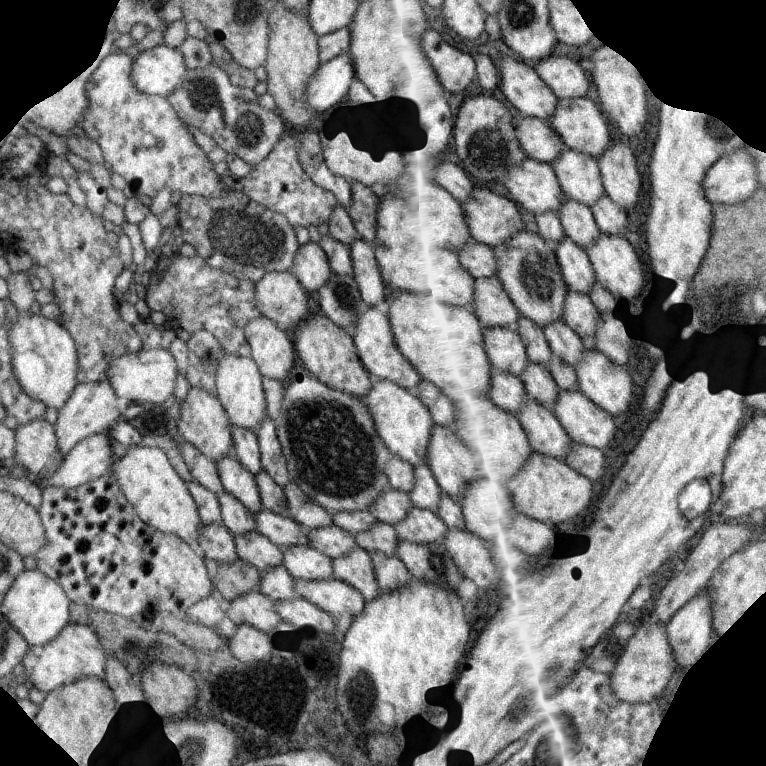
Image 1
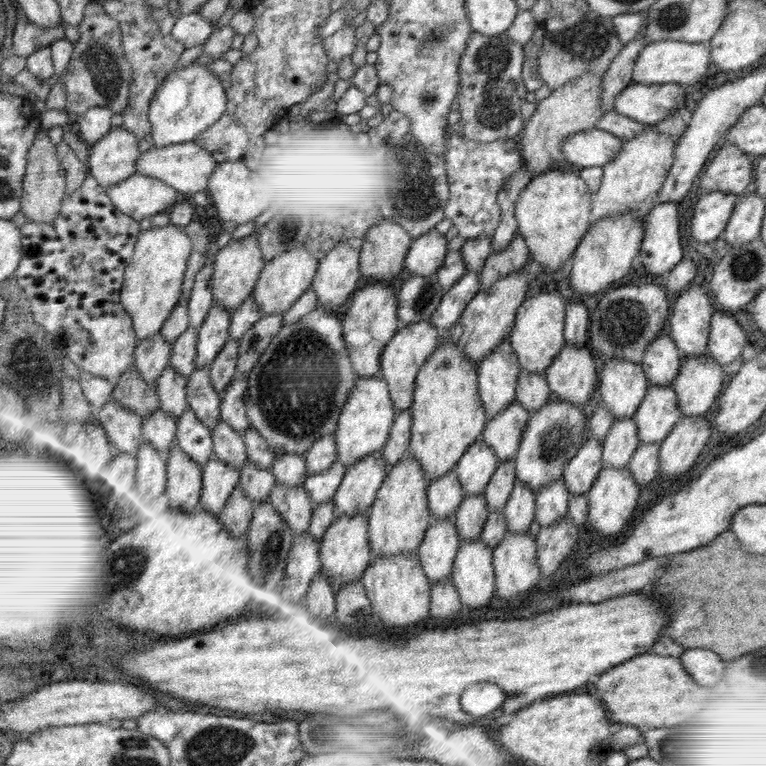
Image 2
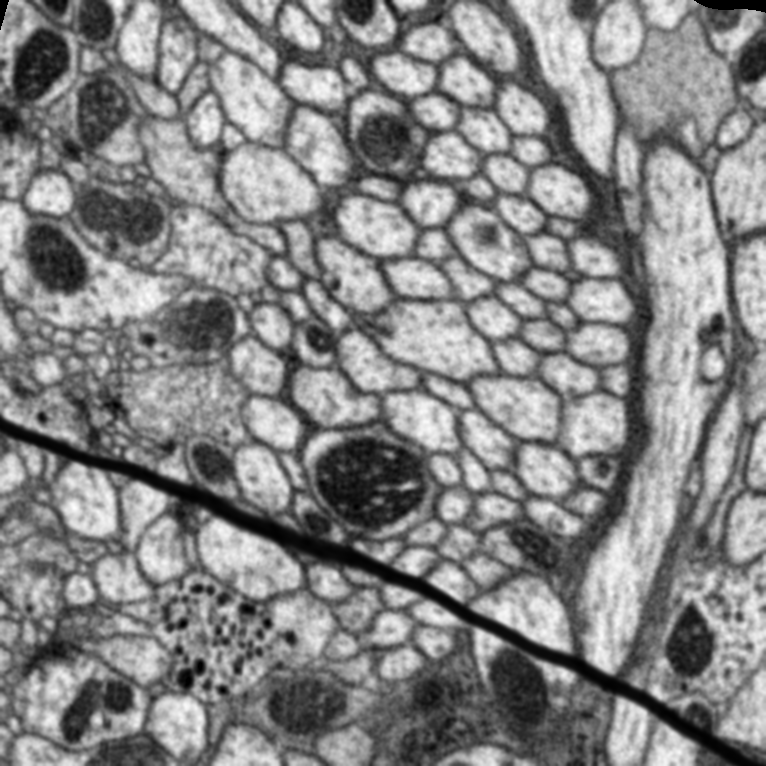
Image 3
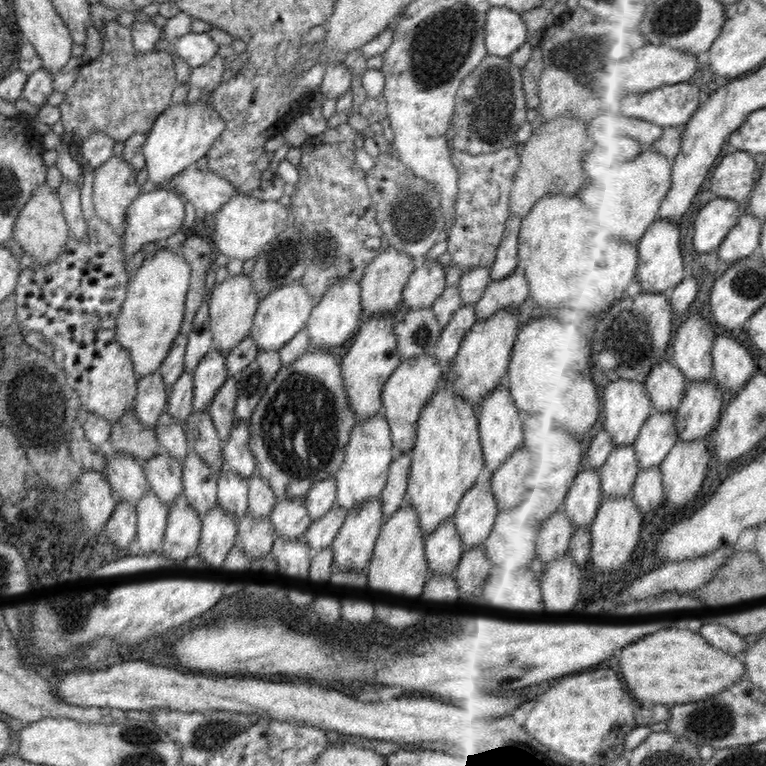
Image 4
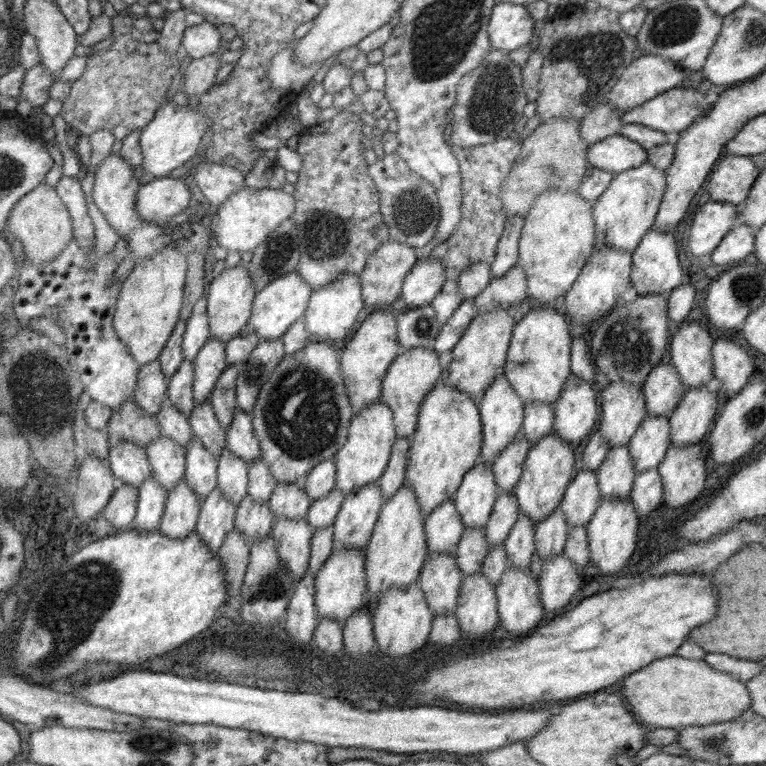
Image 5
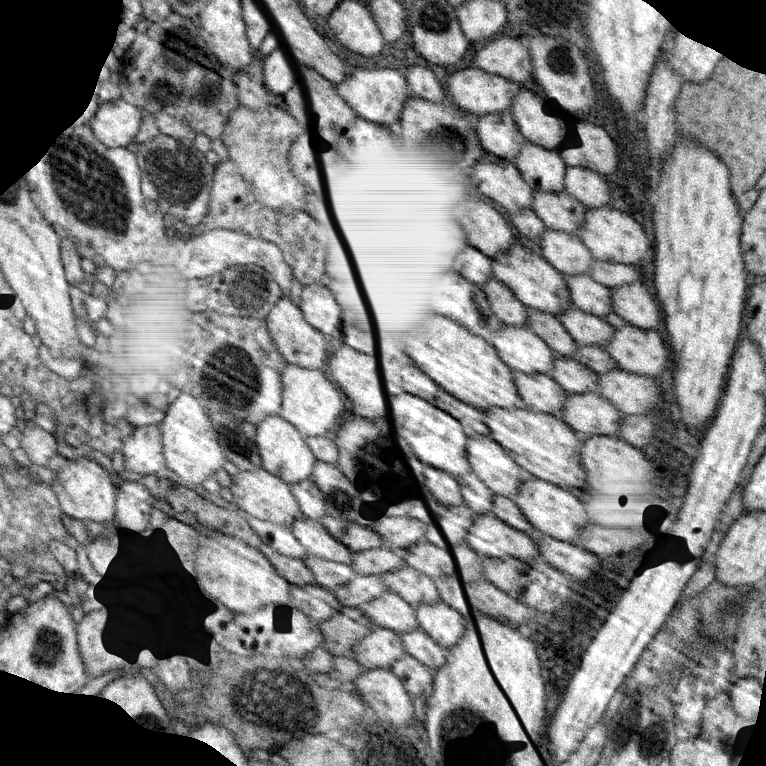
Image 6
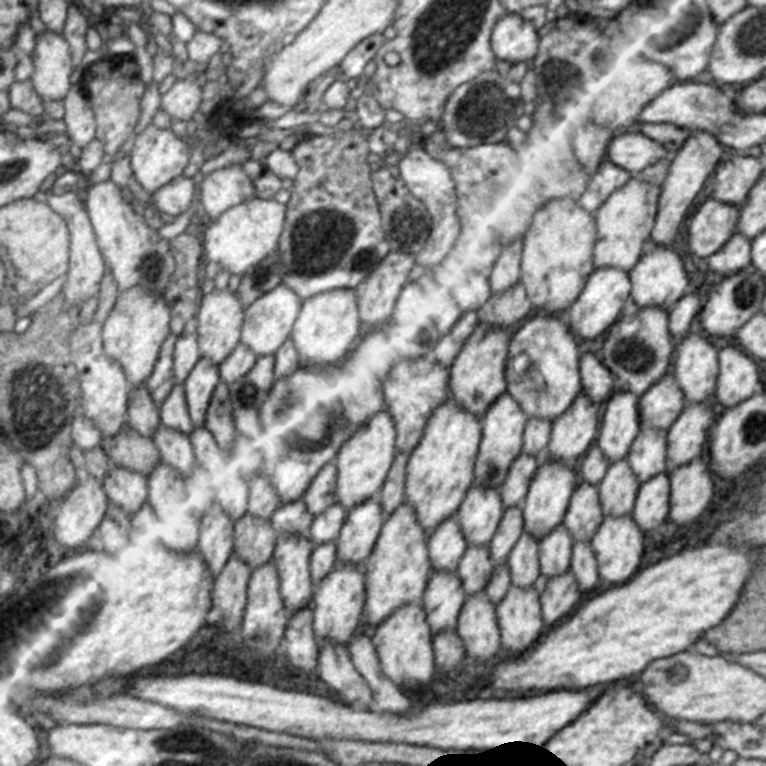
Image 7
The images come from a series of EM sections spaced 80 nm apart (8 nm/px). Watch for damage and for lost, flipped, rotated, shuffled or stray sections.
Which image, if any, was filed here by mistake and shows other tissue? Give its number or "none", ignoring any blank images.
none

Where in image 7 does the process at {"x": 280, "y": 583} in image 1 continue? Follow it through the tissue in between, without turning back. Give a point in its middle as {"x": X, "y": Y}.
{"x": 165, "y": 484}

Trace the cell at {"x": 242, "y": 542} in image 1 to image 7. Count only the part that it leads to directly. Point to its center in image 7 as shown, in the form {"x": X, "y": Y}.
{"x": 174, "y": 448}

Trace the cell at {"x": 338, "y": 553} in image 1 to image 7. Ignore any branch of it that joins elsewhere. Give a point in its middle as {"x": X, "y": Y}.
{"x": 232, "y": 499}

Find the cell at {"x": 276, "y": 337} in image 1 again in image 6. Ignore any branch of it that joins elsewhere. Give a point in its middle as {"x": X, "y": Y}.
{"x": 311, "y": 404}

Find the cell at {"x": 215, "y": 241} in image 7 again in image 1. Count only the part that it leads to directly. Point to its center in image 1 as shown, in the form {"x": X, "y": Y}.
{"x": 147, "y": 376}

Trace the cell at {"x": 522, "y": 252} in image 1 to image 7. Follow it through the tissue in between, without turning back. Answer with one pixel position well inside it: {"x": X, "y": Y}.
{"x": 548, "y": 496}

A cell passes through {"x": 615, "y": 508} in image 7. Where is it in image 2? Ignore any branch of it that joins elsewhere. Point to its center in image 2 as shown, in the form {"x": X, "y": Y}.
{"x": 618, "y": 445}

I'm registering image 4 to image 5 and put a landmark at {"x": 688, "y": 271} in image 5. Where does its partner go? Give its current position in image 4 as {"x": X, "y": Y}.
{"x": 690, "y": 273}

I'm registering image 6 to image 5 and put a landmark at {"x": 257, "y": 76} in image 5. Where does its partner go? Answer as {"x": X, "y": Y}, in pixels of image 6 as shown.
{"x": 55, "y": 379}

